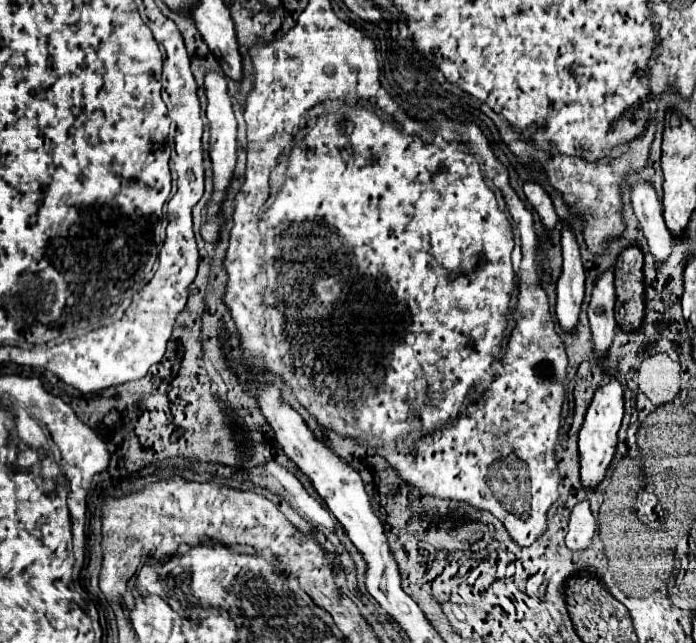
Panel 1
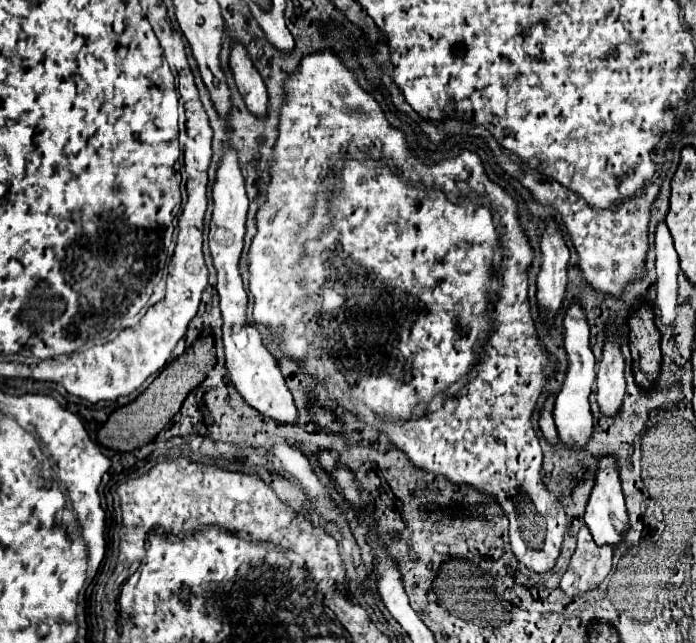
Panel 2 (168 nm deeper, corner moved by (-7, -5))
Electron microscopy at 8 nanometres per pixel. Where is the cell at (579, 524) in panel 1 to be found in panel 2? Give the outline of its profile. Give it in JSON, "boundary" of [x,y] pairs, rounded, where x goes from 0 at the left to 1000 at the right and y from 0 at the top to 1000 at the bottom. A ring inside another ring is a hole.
{"boundary":[[[843,820],[829,832],[829,857],[820,866],[820,879],[806,897],[806,919],[818,928],[838,925],[849,916],[858,916],[861,907],[878,888],[878,851],[858,851],[849,838]]]}

